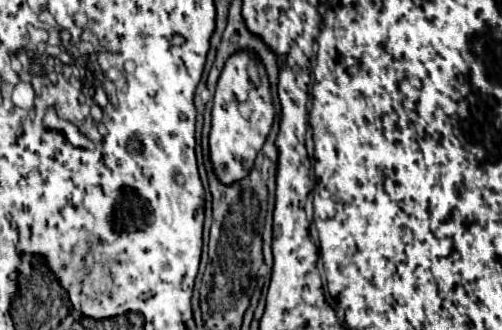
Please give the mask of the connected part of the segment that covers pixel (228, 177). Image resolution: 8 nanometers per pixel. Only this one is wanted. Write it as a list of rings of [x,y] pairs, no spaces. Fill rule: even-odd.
[[[238,52],[228,58],[214,94],[212,130],[210,130],[210,160],[214,174],[222,184],[234,184],[248,176],[254,166],[256,154],[270,132],[274,120],[274,106],[270,96],[270,84],[264,66],[254,60],[252,52]],[[246,74],[252,74],[246,78]]]

